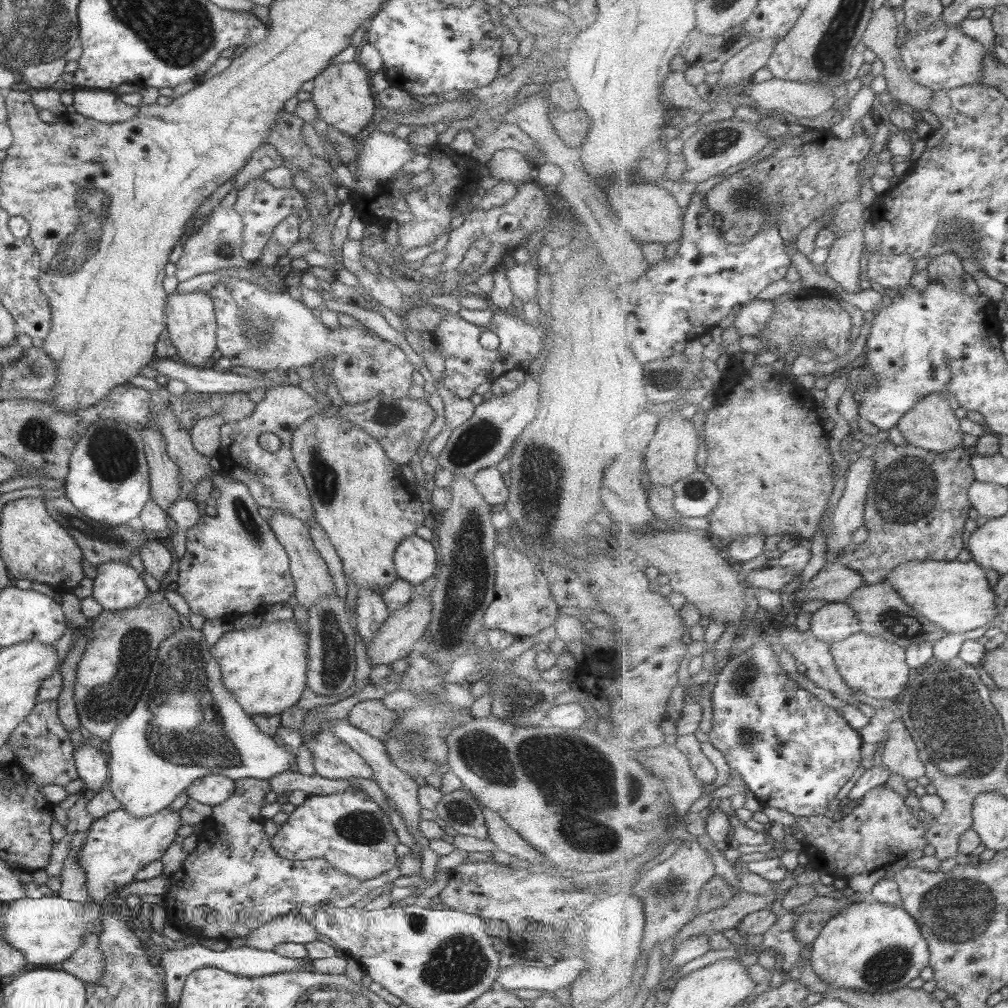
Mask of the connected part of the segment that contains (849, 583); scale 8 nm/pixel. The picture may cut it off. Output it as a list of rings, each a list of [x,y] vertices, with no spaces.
[[[827,562],[805,586],[793,593],[793,601],[824,600],[847,603],[849,597],[866,585],[863,575],[841,562]]]

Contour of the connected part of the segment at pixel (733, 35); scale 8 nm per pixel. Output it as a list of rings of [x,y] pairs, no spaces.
[[[743,25],[731,27],[721,36],[707,36],[695,27],[681,48],[681,56],[692,66],[703,66],[708,72],[720,73],[724,64],[753,41]]]

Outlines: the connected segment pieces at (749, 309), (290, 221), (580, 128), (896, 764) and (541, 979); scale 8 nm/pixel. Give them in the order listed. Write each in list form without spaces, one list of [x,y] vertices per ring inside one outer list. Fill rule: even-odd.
[[[757,297],[755,300],[741,305],[733,324],[738,328],[741,335],[755,337],[768,327],[773,313],[774,302],[772,300],[761,300]]]
[[[289,215],[274,226],[266,240],[265,248],[259,254],[258,260],[262,266],[273,267],[280,257],[286,255],[289,248],[298,240],[299,224],[297,215]]]
[[[577,108],[568,113],[551,110],[547,116],[555,134],[564,145],[574,148],[581,146],[589,129],[589,116],[583,110]]]
[[[900,716],[889,724],[889,733],[891,738],[882,744],[883,764],[891,773],[897,773],[907,780],[926,776],[926,766],[919,756],[918,746]]]
[[[571,956],[557,961],[553,966],[538,968],[513,964],[507,970],[499,970],[497,984],[508,990],[539,990],[553,993],[558,988],[569,988],[585,970],[585,963]]]

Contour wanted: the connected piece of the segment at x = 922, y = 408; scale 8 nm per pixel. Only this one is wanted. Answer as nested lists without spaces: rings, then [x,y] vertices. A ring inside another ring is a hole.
[[[941,393],[925,395],[915,407],[901,417],[896,427],[908,443],[933,452],[943,454],[943,452],[949,452],[953,448],[962,446],[963,429],[960,419],[955,416],[953,408],[949,406],[946,397]]]

